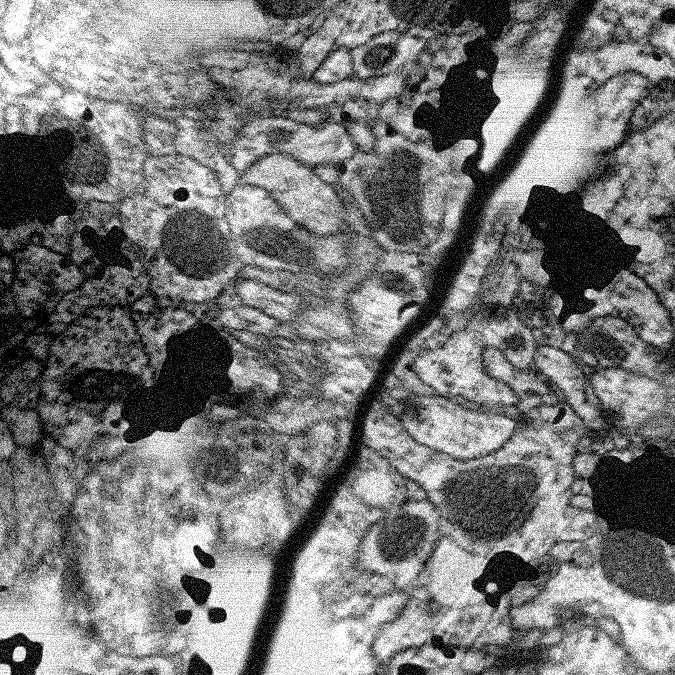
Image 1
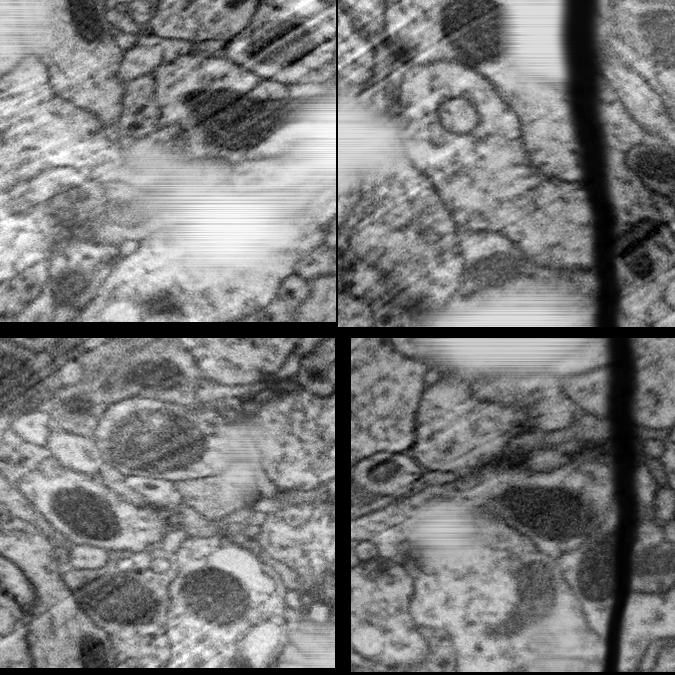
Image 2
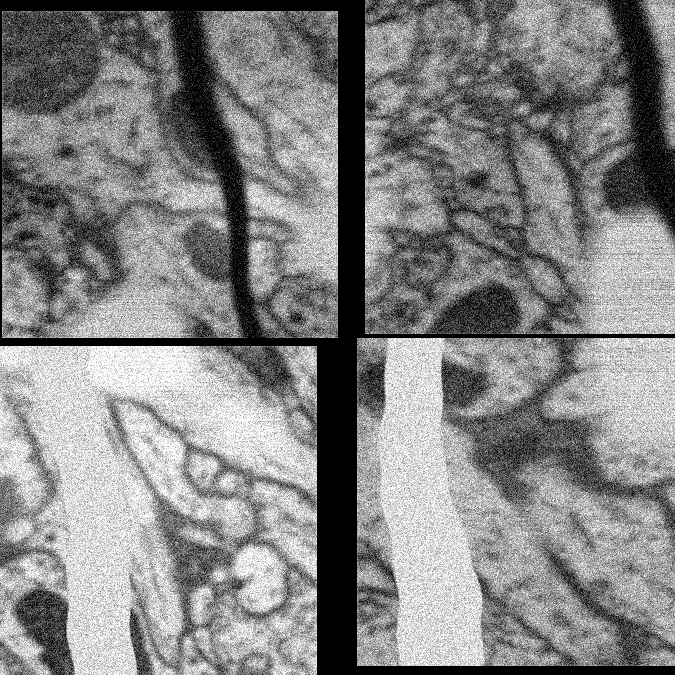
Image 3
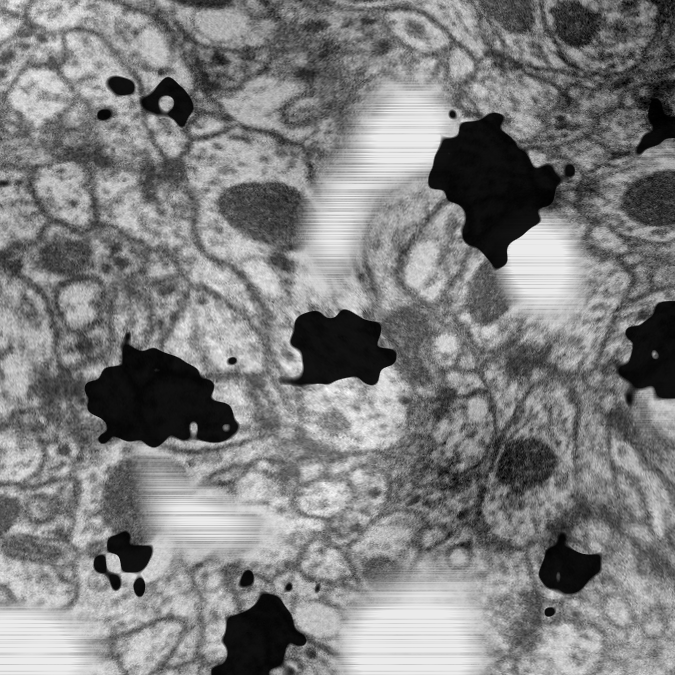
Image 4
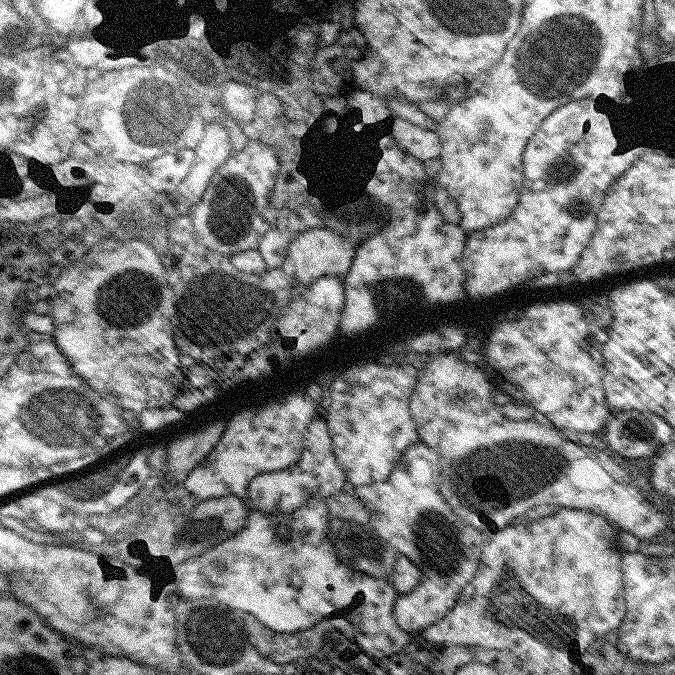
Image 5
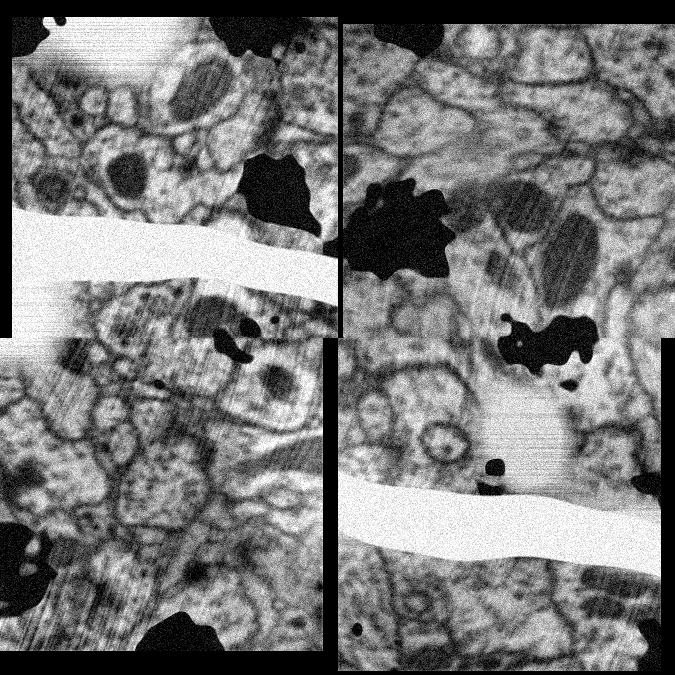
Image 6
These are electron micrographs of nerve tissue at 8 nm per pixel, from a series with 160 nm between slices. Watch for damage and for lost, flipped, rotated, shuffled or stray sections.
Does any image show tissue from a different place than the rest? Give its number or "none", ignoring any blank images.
3

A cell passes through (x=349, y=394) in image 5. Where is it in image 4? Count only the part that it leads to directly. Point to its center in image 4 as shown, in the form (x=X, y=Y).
(x=324, y=498)

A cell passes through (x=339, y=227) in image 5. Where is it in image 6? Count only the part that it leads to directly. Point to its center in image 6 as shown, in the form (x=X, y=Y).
(x=54, y=186)

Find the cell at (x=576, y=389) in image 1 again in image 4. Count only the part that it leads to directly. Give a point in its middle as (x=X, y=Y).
(x=79, y=303)

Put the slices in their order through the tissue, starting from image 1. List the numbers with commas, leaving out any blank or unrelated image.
1, 4, 6, 2, 5

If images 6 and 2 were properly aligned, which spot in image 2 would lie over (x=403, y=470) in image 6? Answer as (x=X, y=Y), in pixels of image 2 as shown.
(x=413, y=143)

